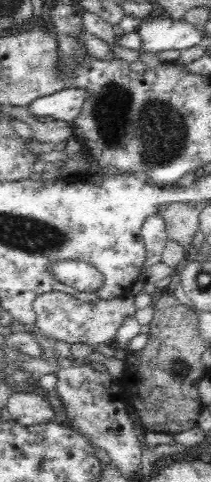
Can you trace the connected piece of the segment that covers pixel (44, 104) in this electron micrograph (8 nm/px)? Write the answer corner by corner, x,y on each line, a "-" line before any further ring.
66,88
53,94
37,97
29,105
30,113
37,117
52,117
58,121
72,122
86,101
85,89

